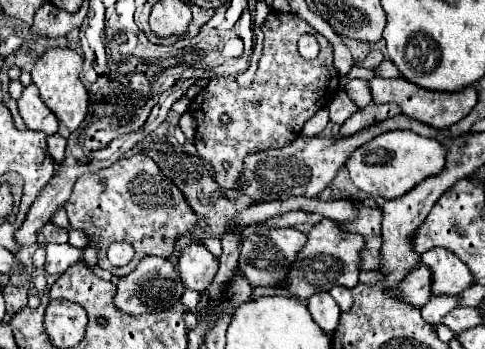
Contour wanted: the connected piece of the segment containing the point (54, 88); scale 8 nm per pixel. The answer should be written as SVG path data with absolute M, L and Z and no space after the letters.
M50 49L32 67L32 81L38 87L42 101L70 131L76 131L88 113L88 91L78 77L82 71L82 63L82 55L72 49Z

